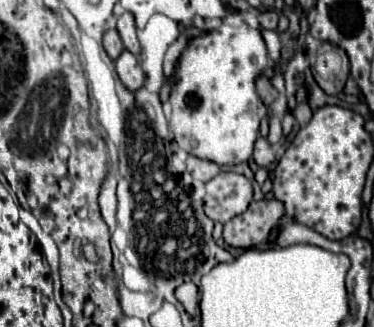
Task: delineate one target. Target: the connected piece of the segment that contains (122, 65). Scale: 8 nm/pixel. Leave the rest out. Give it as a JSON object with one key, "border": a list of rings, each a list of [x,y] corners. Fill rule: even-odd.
{"border":[[[123,50],[123,54],[117,58],[115,64],[117,64],[117,74],[119,74],[119,78],[121,78],[121,82],[123,82],[125,88],[137,90],[137,88],[143,86],[145,72],[141,70],[139,60],[131,52]]]}

